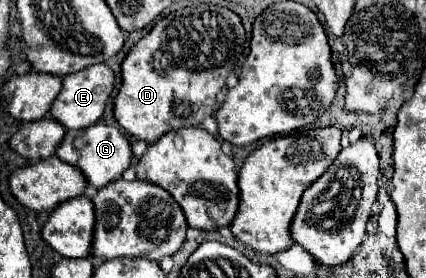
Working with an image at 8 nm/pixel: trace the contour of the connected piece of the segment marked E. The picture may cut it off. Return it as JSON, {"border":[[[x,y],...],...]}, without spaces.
{"border":[[[95,64],[85,68],[83,72],[75,72],[71,76],[63,76],[63,90],[55,98],[51,106],[51,114],[57,122],[61,122],[67,130],[83,130],[103,116],[107,100],[115,88],[115,74],[107,64]]]}

